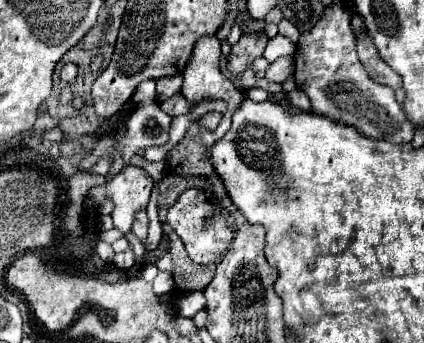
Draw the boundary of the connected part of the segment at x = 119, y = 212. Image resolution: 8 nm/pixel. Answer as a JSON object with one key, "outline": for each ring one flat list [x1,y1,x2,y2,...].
{"outline":[[124,168,116,176,112,176,106,184,94,186,90,190,90,196,96,202,104,200,114,202,112,212,114,226,126,234,132,228,136,210,148,206,152,186,154,180,146,174,144,168]]}

